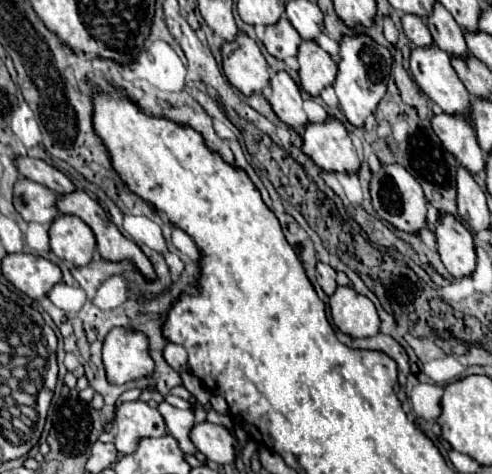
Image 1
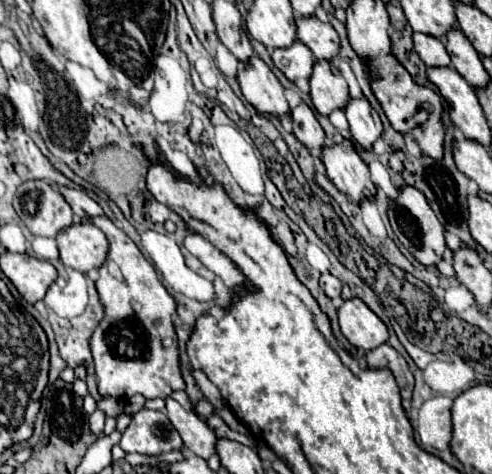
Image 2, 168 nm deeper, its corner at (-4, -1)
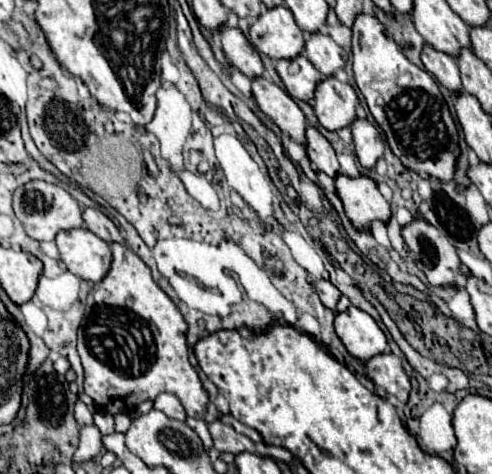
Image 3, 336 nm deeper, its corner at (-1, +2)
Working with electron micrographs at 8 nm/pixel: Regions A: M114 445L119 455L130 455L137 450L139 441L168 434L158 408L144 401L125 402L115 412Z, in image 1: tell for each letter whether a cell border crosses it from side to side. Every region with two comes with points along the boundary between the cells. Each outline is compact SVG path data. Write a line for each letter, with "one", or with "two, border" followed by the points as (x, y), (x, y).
A: one

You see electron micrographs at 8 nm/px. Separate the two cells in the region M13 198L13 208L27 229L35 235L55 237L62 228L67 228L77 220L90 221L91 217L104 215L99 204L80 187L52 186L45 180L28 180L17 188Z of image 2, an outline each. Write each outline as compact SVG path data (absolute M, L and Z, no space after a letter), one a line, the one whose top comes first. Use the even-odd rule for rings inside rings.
M45 180L23 182L16 193L13 208L35 237L55 237L62 228L76 222L71 206L58 189Z
M61 185L55 187L71 206L77 220L90 221L93 216L104 215L104 210L95 200L88 196L86 190L80 187L70 188Z

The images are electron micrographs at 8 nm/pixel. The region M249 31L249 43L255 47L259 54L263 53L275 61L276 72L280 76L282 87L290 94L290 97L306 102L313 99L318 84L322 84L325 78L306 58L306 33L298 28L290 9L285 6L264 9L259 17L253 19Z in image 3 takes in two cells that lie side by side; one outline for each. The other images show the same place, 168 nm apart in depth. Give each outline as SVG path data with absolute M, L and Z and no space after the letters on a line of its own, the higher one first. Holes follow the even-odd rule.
M285 6L264 9L253 19L249 31L249 43L275 62L293 61L305 54L306 33L298 28L294 15Z
M305 54L298 55L293 61L277 61L275 68L282 87L294 100L308 102L313 99L318 84L322 84L325 79L322 73L310 64Z

